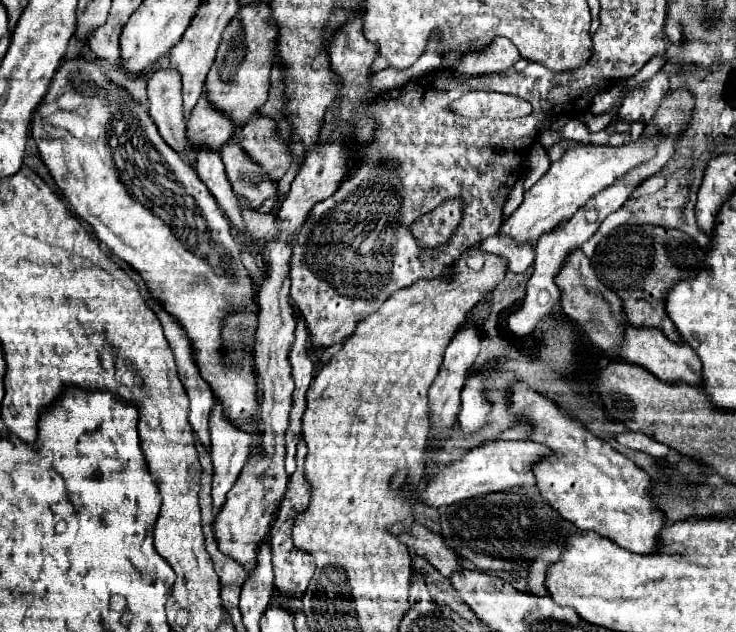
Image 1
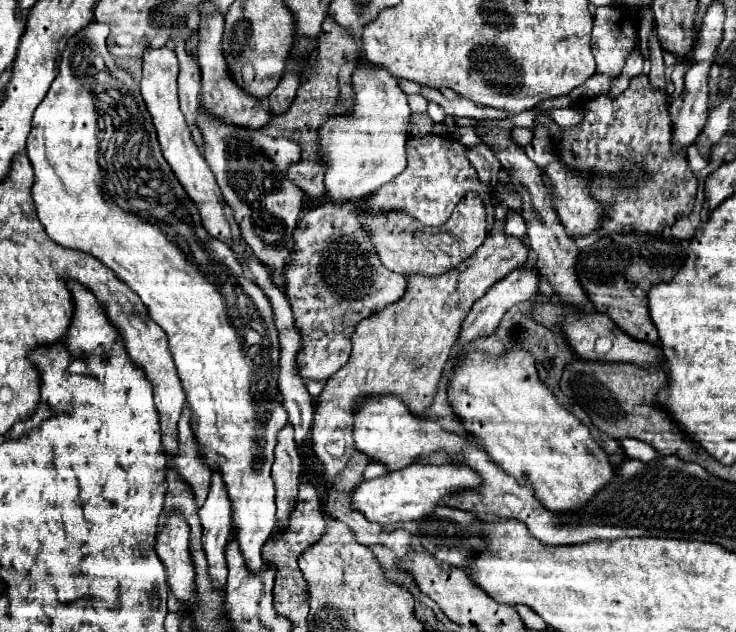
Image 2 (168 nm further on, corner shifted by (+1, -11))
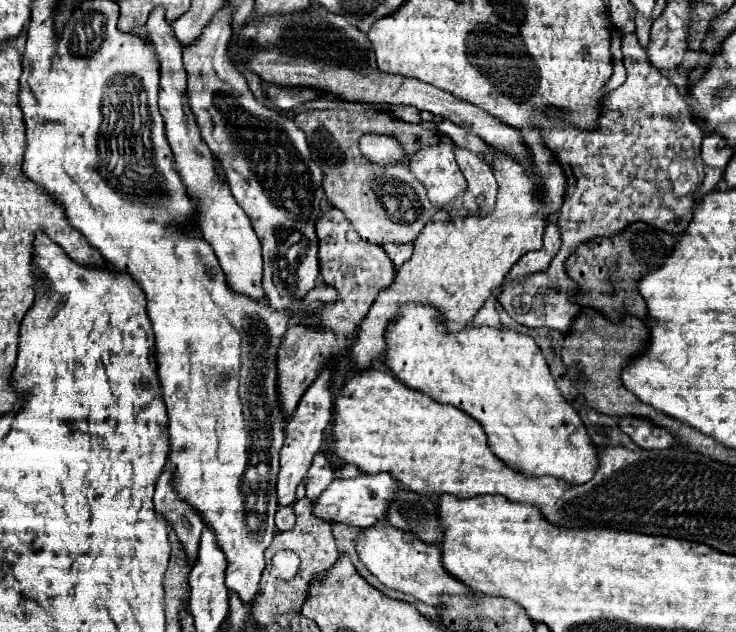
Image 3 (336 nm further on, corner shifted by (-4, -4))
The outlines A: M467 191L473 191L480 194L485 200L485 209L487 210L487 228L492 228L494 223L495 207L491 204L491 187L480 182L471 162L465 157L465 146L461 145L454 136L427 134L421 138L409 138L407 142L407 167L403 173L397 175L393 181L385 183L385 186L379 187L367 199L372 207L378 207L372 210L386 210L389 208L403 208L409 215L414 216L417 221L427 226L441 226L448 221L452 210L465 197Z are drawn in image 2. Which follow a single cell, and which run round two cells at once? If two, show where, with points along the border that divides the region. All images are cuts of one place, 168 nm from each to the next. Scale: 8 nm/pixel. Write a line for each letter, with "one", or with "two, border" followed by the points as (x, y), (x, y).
A: one

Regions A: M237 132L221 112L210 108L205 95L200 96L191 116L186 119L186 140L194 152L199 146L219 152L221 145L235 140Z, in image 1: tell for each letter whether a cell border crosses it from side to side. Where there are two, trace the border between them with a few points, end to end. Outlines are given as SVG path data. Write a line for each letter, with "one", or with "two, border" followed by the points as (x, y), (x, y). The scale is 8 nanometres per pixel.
A: one

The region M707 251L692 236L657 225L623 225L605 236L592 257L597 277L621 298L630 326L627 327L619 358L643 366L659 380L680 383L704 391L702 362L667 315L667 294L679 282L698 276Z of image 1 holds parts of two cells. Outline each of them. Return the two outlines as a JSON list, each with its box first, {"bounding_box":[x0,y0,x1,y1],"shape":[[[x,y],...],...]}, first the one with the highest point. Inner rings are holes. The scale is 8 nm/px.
[{"bounding_box":[592,224,706,344],"shape":[[[626,224],[597,244],[592,265],[604,286],[621,298],[630,326],[661,330],[669,340],[681,344],[684,340],[667,315],[667,294],[679,282],[698,276],[706,253],[692,236],[680,230],[649,224]]]},{"bounding_box":[619,326,704,391],"shape":[[[633,326],[627,327],[624,342],[619,351],[619,358],[632,364],[643,366],[643,368],[652,372],[662,382],[671,385],[685,383],[689,387],[704,391],[703,366],[699,356],[697,356],[688,343],[677,344],[672,342],[661,330],[655,328],[639,329]]]}]

